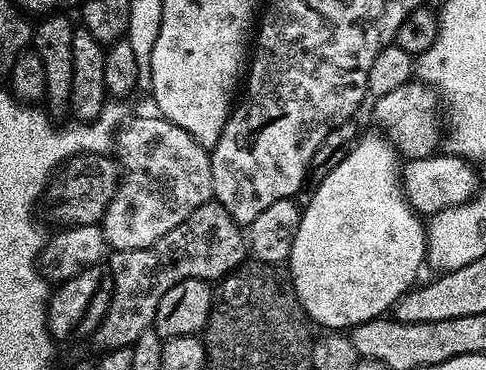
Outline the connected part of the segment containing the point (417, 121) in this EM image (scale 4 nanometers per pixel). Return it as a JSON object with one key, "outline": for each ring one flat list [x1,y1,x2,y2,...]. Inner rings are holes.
{"outline":[[420,81,404,83,399,89,376,96,374,103,377,103,373,107,374,121,406,160,427,158,440,148,437,147,440,143,442,146,443,115,439,110,439,96,429,84]]}

